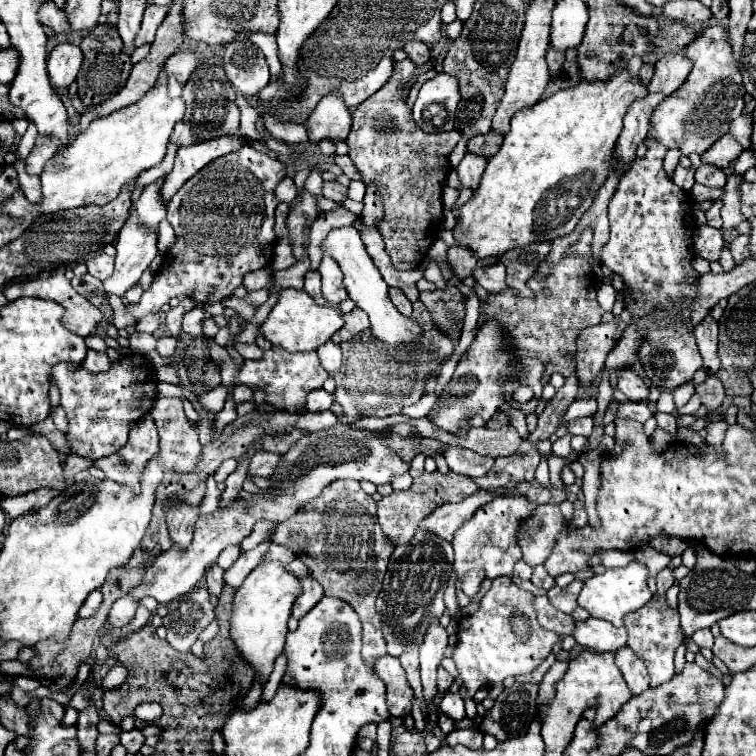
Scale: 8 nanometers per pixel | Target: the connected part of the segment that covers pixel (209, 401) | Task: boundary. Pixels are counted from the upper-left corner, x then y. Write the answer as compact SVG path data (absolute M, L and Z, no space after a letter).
M222 384L216 386L214 390L204 392L202 396L198 396L200 406L206 408L206 410L210 410L210 412L220 412L222 406L224 406L224 400L226 400L226 388Z

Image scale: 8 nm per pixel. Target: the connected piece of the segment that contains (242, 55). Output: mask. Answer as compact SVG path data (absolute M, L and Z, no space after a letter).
M234 40L224 48L224 70L232 86L244 96L256 96L270 80L270 72L260 48L248 40Z

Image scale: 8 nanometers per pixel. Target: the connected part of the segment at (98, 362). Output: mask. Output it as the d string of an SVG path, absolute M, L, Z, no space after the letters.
M88 350L88 356L82 362L82 368L86 368L88 372L96 372L96 374L110 370L110 366L112 366L110 358L106 354L100 354L94 350Z

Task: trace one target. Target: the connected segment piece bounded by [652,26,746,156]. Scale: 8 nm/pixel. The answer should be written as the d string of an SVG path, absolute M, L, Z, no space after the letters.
M708 26L690 46L686 46L686 54L694 62L692 72L686 82L654 110L652 134L666 148L678 148L684 156L690 156L692 152L702 154L728 132L730 122L738 118L744 108L746 90L742 86L738 62L734 62L734 52L730 52L726 28Z

